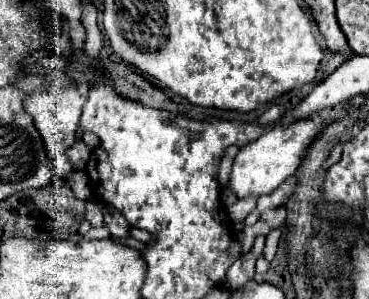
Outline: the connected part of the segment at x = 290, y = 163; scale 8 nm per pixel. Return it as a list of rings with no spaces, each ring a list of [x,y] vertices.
[[[306,119],[304,123],[292,123],[292,125],[278,125],[272,131],[264,133],[260,139],[244,145],[232,165],[228,187],[236,193],[238,199],[244,197],[262,197],[270,195],[280,183],[284,183],[288,177],[292,177],[302,163],[302,157],[306,153],[308,143],[316,139],[320,129],[312,123],[312,119]]]

